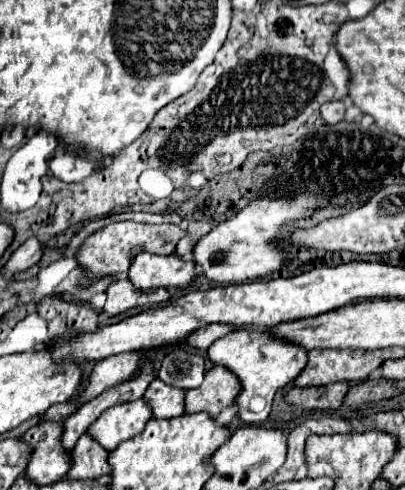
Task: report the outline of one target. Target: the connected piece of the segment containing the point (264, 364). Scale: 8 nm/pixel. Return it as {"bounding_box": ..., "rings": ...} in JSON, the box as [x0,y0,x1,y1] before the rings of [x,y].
{"bounding_box":[206,329,306,425],"rings":[[[238,329],[236,333],[228,333],[226,337],[216,339],[208,347],[206,355],[212,365],[222,365],[240,379],[242,391],[234,403],[238,407],[238,419],[248,425],[264,423],[270,415],[274,393],[294,381],[296,375],[306,367],[306,349],[280,341],[266,331]]]}

